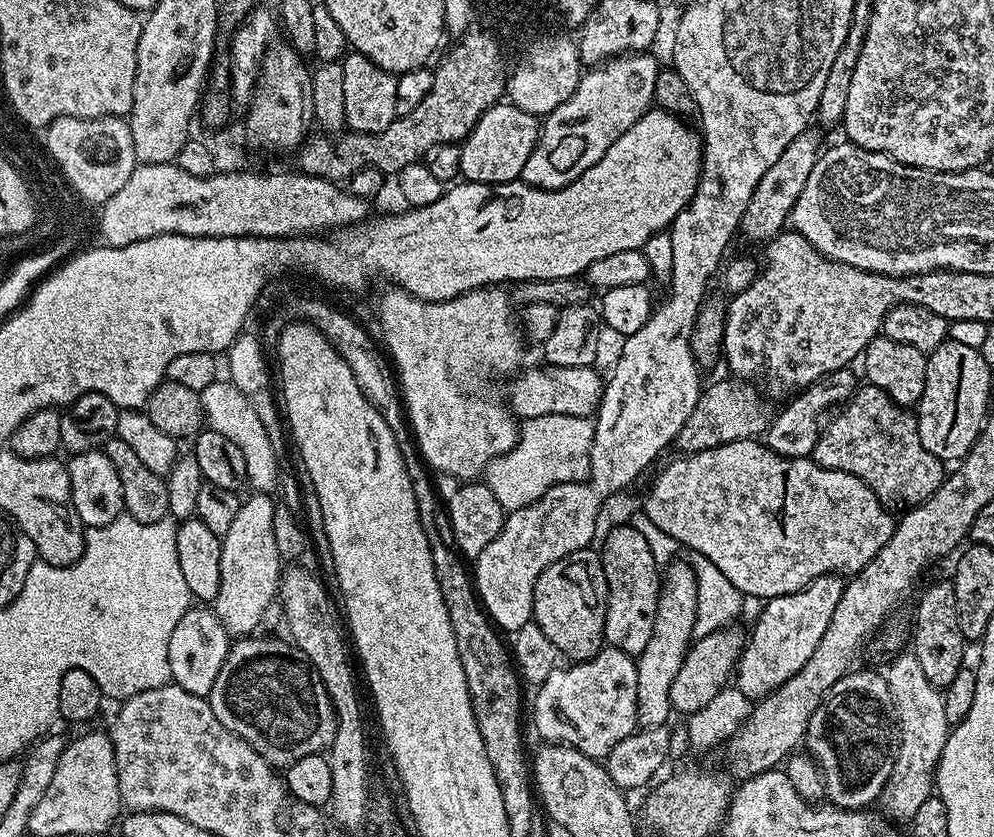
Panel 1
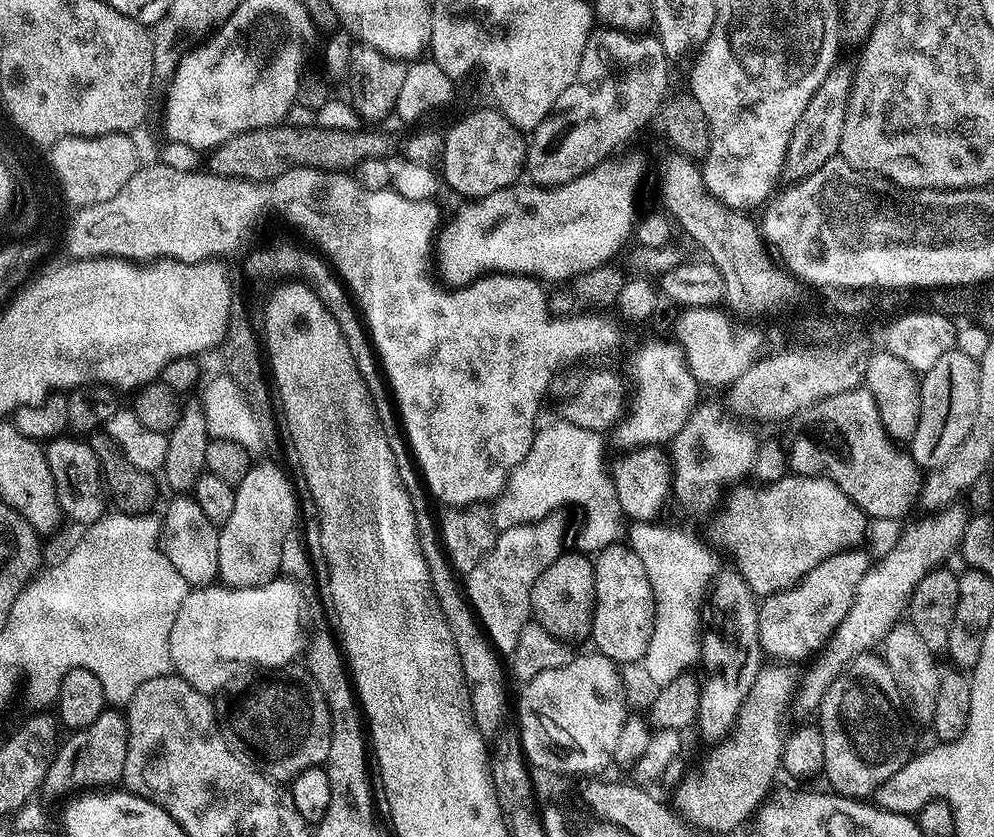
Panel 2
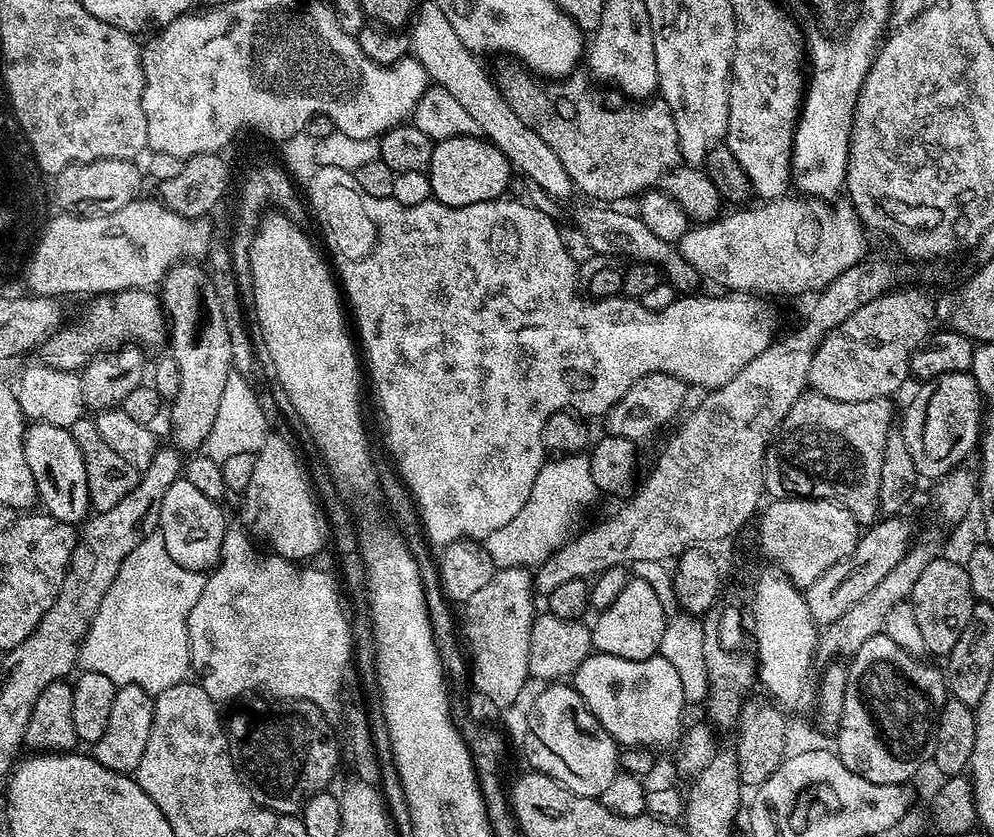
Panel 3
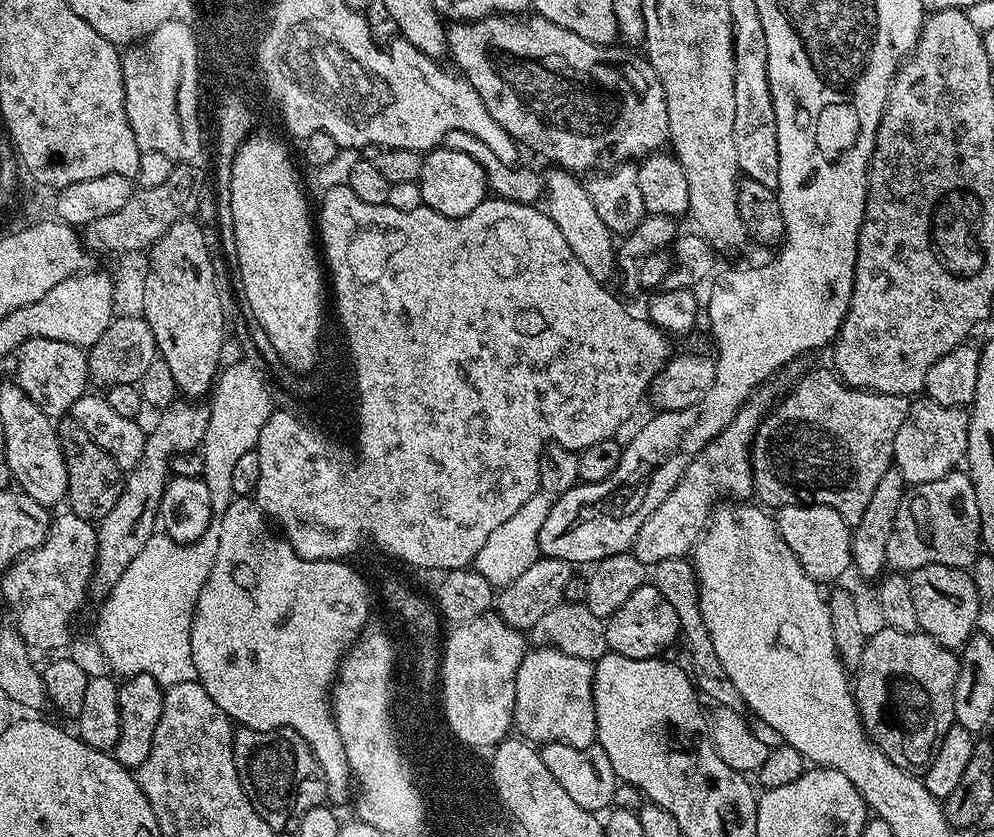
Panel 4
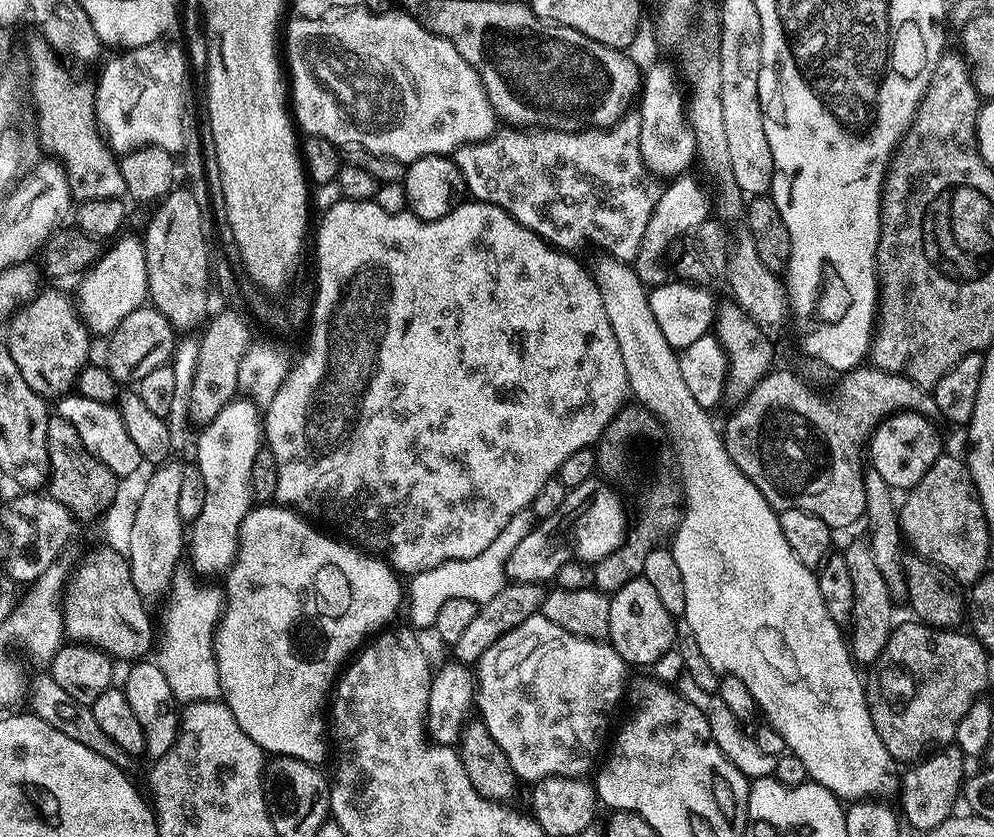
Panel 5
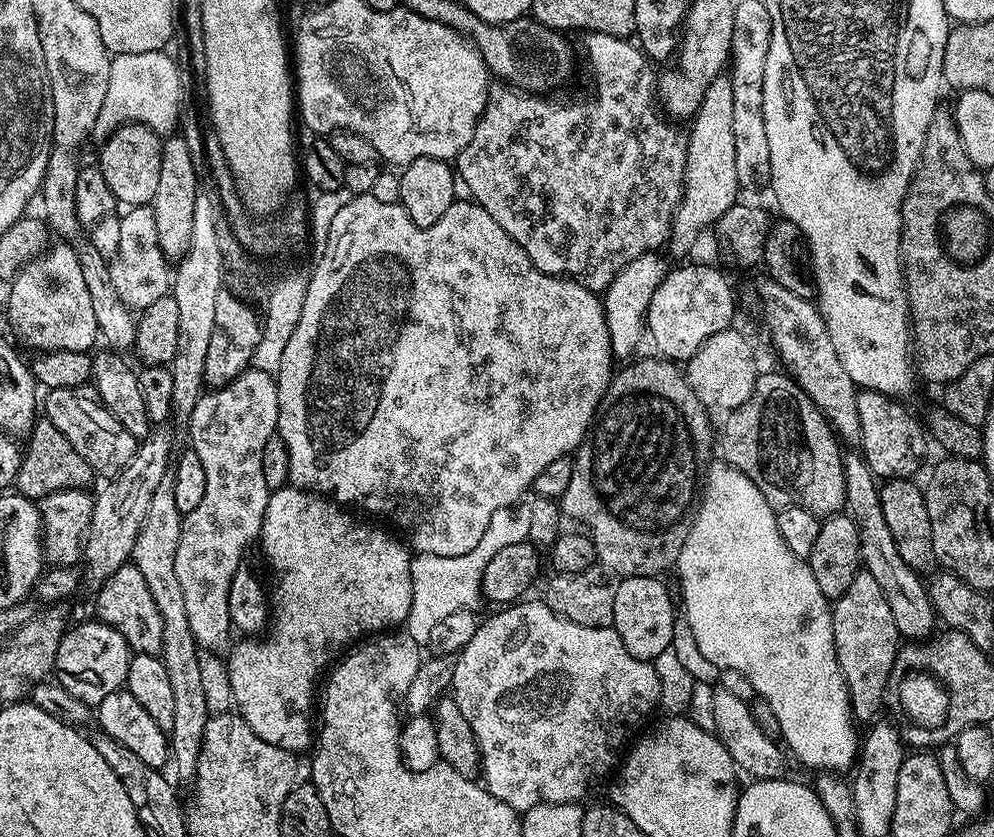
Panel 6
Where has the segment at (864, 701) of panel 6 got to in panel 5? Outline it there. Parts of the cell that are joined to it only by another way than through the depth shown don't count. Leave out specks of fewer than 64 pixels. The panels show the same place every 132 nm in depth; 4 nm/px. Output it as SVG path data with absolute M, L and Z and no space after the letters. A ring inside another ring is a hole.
M867 539L852 540L842 549L842 555L850 570L850 579L854 585L854 610L850 625L850 651L852 659L857 665L871 666L882 654L886 642L890 638L894 627L892 620L892 607L894 601L890 590L886 586L886 578L878 570L874 563L874 550Z

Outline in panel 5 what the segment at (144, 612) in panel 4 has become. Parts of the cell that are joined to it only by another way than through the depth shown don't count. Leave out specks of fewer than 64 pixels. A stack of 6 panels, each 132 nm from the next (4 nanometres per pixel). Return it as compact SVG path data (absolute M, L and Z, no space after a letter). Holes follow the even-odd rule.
M176 582L171 585L167 596L168 601L164 604L164 613L161 614L160 620L158 616L158 647L154 652L154 663L160 667L162 674L166 674L166 683L181 705L190 705L195 700L220 700L224 691L218 678L218 664L212 638L216 634L216 626L220 622L224 607L223 591L212 584L204 584L199 588L196 584Z

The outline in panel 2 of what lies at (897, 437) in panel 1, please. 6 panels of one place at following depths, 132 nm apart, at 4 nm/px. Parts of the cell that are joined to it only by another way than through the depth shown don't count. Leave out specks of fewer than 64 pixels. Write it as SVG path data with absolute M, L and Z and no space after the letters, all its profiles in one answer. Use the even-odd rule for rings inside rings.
M866 386L855 388L846 394L834 394L834 398L826 398L802 410L797 416L792 417L787 428L787 467L795 475L829 480L873 521L900 520L912 507L914 509L917 507L922 483L921 469L916 467L916 461L911 455L900 456L898 452L900 450L882 426L882 418L878 418L878 406L874 406L874 394L870 394Z

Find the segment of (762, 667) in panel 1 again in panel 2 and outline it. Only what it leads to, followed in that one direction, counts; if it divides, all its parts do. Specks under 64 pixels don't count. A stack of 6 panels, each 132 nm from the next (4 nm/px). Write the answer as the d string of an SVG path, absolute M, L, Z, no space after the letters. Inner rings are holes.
M860 548L839 552L826 558L826 562L818 562L818 566L814 566L814 570L810 570L810 574L802 577L793 588L776 592L773 596L763 597L759 601L759 638L765 653L780 662L793 662L792 660L806 659L811 652L818 651L824 643L827 645L833 639L836 627L846 618L850 606L854 606L858 588L873 563L873 557L868 557Z

